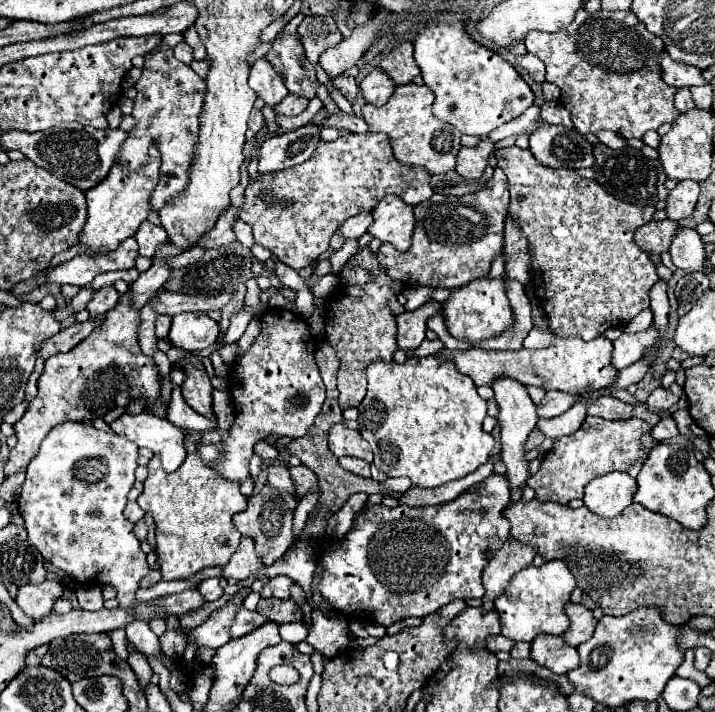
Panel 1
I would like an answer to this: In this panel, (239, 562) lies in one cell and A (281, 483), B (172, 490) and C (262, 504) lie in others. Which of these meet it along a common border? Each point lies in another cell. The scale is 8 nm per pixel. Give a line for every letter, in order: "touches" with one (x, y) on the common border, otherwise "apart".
A: apart
B: touches (233, 553)
C: touches (254, 547)

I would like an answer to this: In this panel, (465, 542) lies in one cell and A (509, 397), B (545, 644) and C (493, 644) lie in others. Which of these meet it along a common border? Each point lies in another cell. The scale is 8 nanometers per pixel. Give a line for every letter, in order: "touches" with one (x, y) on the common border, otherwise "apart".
A: touches (508, 481)
B: apart
C: apart

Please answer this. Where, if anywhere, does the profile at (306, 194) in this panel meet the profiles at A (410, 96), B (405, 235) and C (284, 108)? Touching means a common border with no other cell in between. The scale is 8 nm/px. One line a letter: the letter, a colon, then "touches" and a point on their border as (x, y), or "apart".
A: touches (396, 157)
B: touches (395, 195)
C: apart

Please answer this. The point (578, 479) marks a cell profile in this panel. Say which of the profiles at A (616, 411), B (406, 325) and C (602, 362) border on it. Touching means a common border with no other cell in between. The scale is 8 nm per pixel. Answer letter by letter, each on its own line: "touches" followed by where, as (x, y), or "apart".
A: touches (609, 419)
B: apart
C: apart

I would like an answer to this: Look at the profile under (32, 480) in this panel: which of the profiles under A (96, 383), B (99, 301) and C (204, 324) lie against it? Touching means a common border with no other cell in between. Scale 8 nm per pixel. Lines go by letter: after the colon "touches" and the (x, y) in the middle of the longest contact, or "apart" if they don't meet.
A: touches (52, 429)
B: apart
C: apart

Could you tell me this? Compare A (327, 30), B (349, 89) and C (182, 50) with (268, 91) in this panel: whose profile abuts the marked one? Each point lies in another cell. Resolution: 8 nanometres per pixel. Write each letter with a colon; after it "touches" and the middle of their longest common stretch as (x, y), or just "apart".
A: apart
B: apart
C: apart

